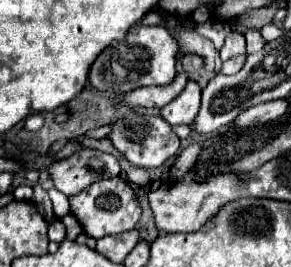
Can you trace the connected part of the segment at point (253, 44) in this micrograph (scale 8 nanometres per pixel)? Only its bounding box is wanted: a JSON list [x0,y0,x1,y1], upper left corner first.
[246,29,264,51]

